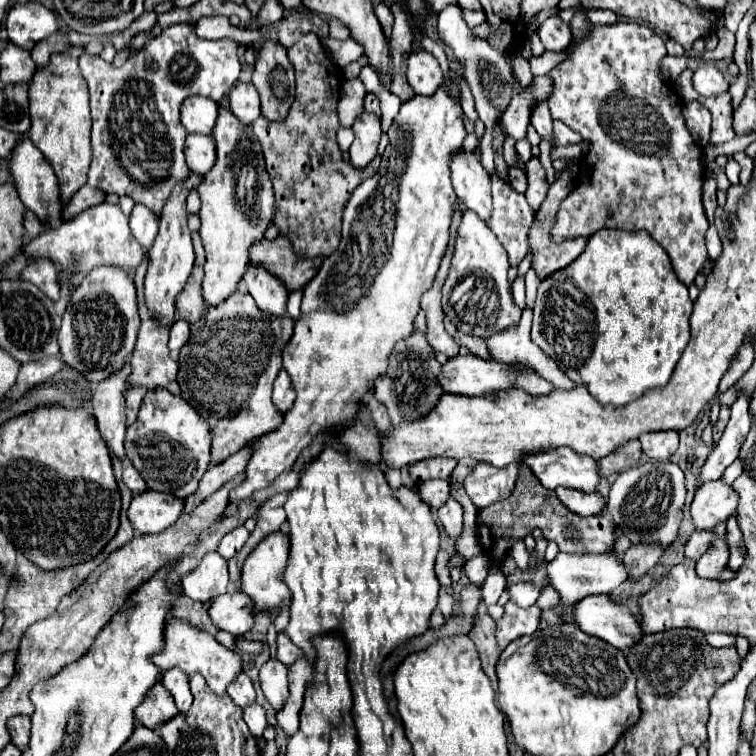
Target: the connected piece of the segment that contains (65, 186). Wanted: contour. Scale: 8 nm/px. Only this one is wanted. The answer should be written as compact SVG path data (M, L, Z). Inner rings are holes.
M71 46L67 52L53 54L49 64L39 68L29 84L31 128L27 134L51 162L65 202L85 184L85 170L89 168L89 90L81 70L77 68L79 56L81 46Z

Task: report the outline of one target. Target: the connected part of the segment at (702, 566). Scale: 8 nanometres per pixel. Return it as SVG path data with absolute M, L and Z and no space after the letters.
M715 540L711 542L709 550L697 560L697 572L703 578L713 578L717 580L721 572L727 568L729 562L729 548L725 540Z

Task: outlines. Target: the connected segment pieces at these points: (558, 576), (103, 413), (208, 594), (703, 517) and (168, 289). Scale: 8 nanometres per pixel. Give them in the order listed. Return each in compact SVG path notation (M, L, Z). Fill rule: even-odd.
M559 552L557 558L547 564L547 572L549 572L551 586L561 594L561 600L565 604L565 622L571 622L571 610L577 600L591 596L591 594L611 592L623 580L627 580L629 566L625 566L625 562L613 552L607 552L607 554L565 554L565 552Z
M125 364L123 372L95 384L93 388L93 416L97 418L99 432L111 452L121 460L127 462L123 440L125 440L125 400L123 390L127 388L127 376L131 366Z
M207 552L201 564L181 578L183 594L191 600L209 602L229 588L229 572L227 562L219 552Z
M721 478L705 482L691 504L691 516L697 530L713 528L737 510L739 494Z
M189 172L189 180L183 184L177 184L173 188L163 214L159 218L159 234L149 248L149 268L145 274L145 304L153 318L161 326L171 326L175 320L175 298L181 294L187 278L191 276L193 270L193 246L191 246L191 232L187 228L187 210L185 210L185 200L189 190L193 190L201 182L201 174Z

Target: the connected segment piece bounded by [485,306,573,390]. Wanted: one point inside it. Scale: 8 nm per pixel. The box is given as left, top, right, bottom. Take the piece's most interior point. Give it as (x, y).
(514, 345)

